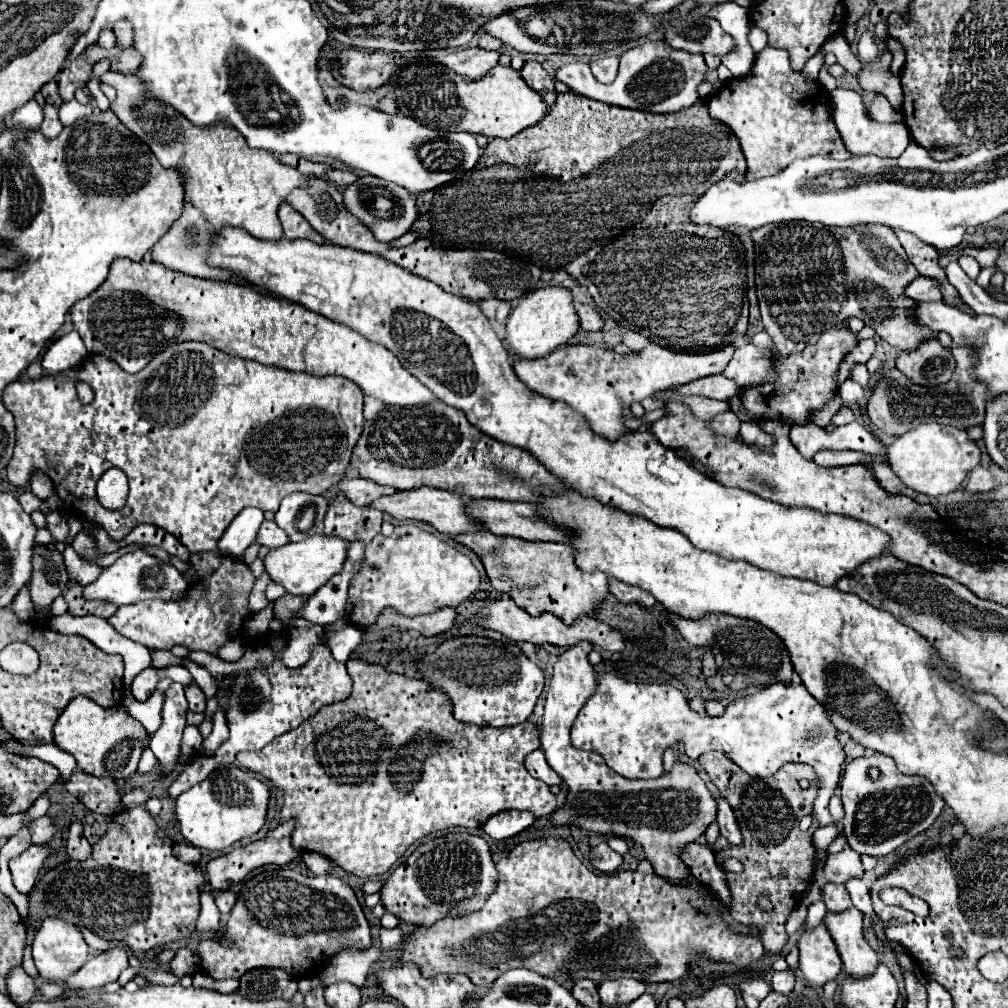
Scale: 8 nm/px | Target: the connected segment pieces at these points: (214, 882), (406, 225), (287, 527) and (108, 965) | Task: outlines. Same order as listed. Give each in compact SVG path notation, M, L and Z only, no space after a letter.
M294 821L280 823L264 839L260 839L256 843L250 843L246 847L238 847L232 853L222 855L218 859L212 859L208 863L208 881L210 881L210 887L214 891L226 891L232 885L240 883L256 867L262 867L262 865L288 865L290 861L294 861L300 855L300 851L292 847L292 831L294 831Z
M372 175L360 177L356 183L348 185L344 191L344 203L352 215L356 215L380 241L394 241L402 235L406 235L414 221L418 219L416 209L416 195L406 191L404 187L398 187L394 183L388 183L384 179L376 179Z
M288 495L282 499L274 521L286 531L288 539L300 541L308 535L322 533L322 519L326 515L328 501L322 495Z
M110 947L98 957L86 961L86 965L76 971L70 979L66 979L68 989L100 989L120 977L120 973L128 967L128 949L126 947Z

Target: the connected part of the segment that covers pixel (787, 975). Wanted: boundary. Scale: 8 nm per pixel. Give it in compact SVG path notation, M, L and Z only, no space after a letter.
M780 971L780 973L774 973L774 977L772 977L772 987L774 987L774 991L778 991L778 993L790 993L792 989L794 989L794 981L796 981L796 975L794 975L794 971Z

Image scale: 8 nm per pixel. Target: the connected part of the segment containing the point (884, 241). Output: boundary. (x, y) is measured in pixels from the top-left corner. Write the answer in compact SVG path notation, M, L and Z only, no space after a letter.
M788 221L754 229L750 237L754 241L756 295L760 303L764 331L770 335L780 355L786 357L792 353L802 353L808 345L816 343L824 331L844 323L850 317L858 317L866 325L872 325L878 337L898 349L914 349L922 341L934 337L932 331L908 319L908 311L916 303L904 299L900 291L904 291L904 287L920 273L910 263L898 237L888 225L860 223L852 227L824 227L804 221Z

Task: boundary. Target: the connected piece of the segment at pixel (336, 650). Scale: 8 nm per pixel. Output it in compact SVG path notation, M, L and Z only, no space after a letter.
M348 625L340 631L332 631L326 635L326 645L328 649L332 651L332 655L338 659L338 661L346 661L350 657L350 653L354 651L354 647L358 645L358 639L362 639L362 631Z

